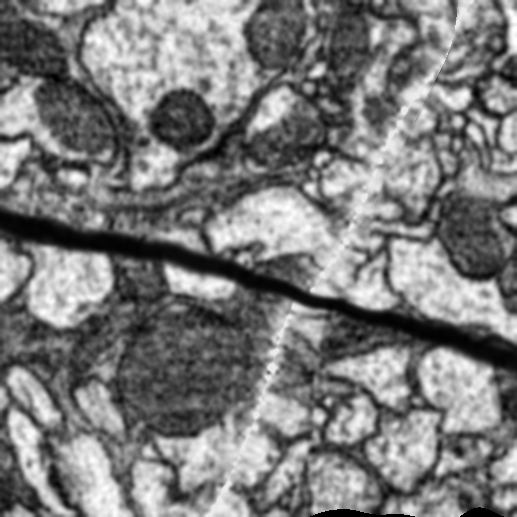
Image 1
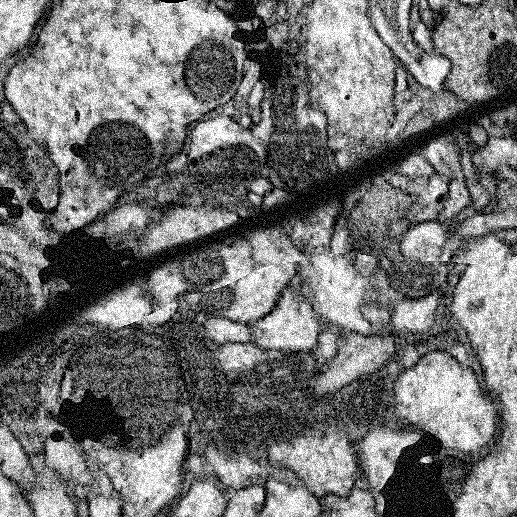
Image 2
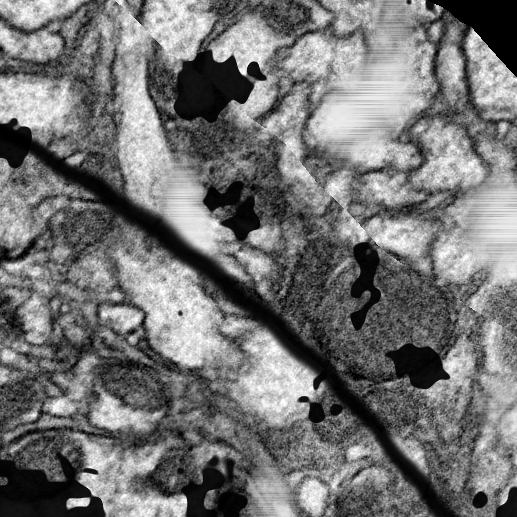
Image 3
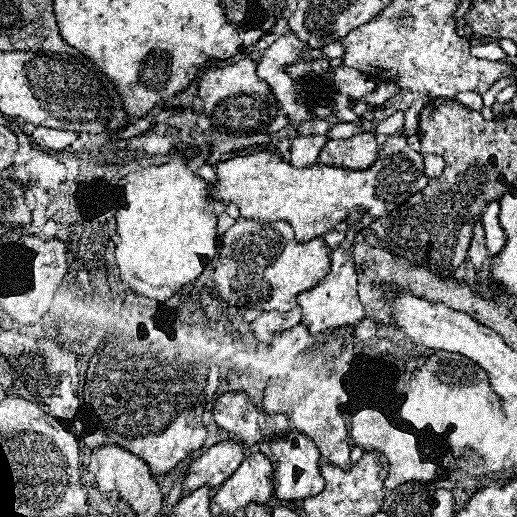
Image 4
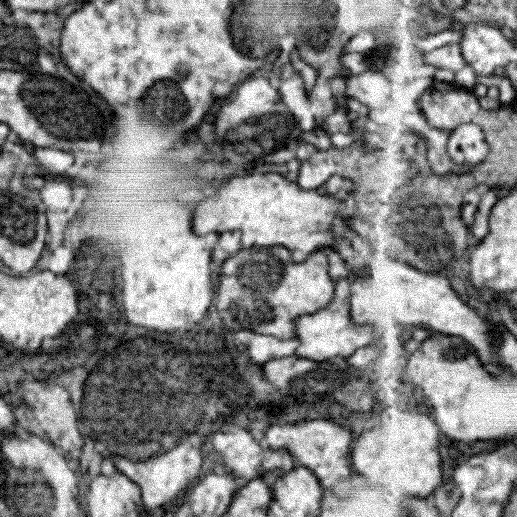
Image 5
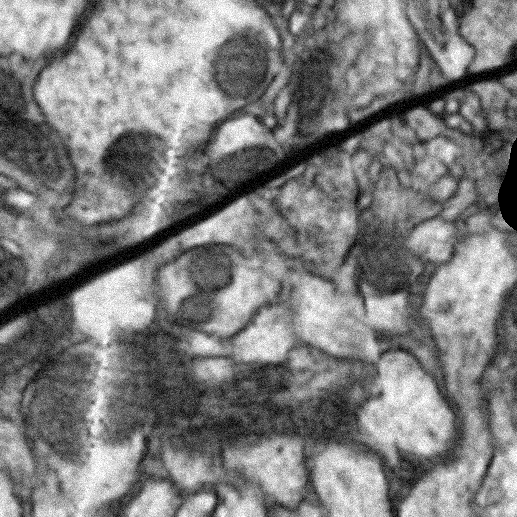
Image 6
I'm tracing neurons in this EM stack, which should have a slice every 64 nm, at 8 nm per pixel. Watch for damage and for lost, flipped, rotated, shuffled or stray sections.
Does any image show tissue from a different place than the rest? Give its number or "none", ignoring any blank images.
none

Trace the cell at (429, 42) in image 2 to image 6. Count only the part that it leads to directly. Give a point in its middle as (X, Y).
(451, 19)

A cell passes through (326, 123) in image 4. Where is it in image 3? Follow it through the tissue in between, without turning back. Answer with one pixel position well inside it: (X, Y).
(107, 335)

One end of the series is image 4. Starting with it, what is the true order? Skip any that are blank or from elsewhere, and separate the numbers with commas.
4, 3, 5, 1, 6, 2

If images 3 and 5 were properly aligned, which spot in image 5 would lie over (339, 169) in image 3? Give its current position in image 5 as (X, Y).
(258, 465)

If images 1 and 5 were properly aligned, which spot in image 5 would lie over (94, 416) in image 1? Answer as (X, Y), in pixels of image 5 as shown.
(56, 438)

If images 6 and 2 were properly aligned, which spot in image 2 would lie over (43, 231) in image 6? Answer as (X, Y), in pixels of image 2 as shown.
(37, 240)

